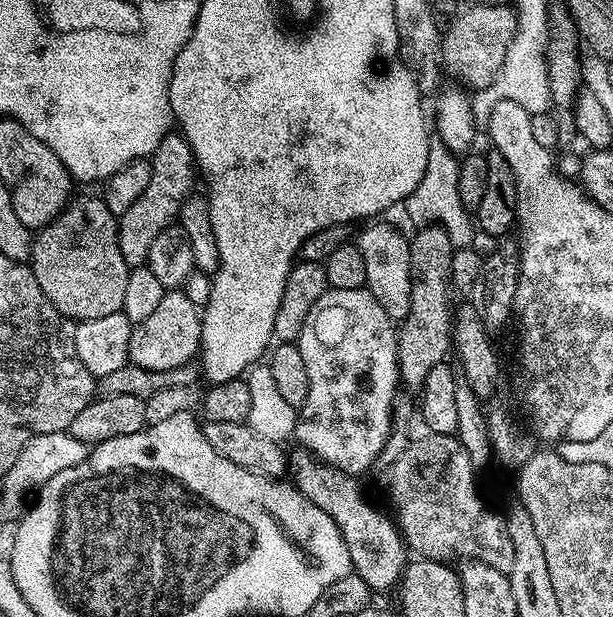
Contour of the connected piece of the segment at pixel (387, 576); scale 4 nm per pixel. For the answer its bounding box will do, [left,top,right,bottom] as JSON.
[287,447,407,590]

